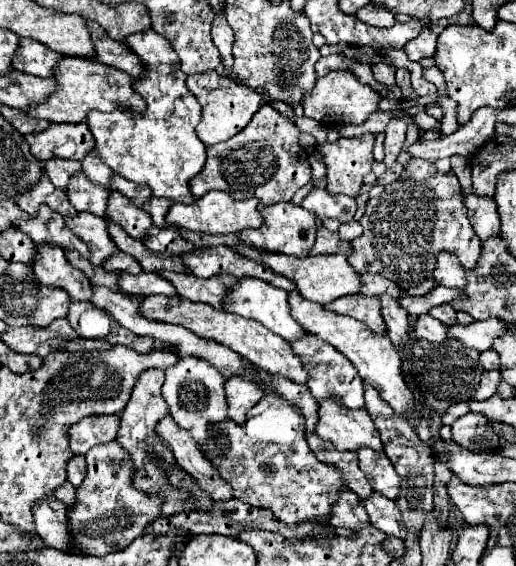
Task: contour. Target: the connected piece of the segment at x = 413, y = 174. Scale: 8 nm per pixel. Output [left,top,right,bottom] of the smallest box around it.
[348,159,480,295]

